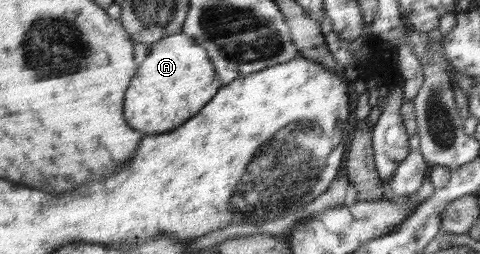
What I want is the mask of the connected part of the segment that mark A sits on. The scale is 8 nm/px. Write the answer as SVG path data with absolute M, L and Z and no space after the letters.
M182 32L148 46L150 54L138 68L124 100L126 122L146 134L160 134L178 128L202 110L222 87L207 50Z

